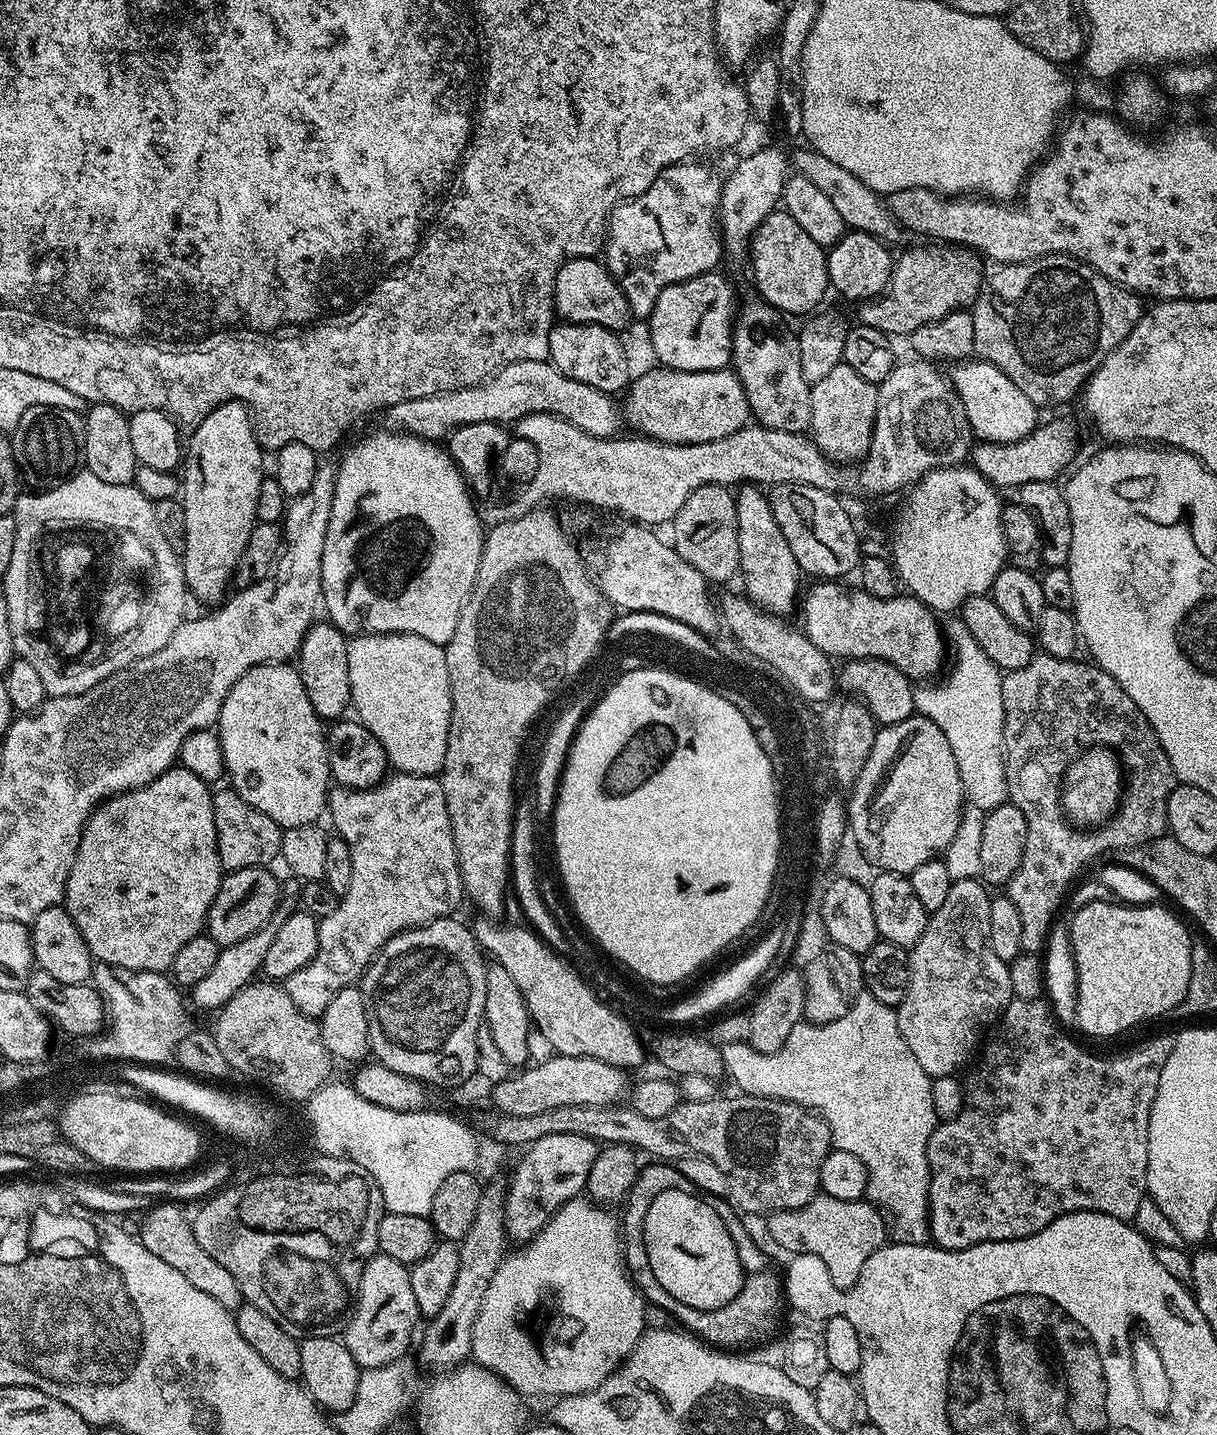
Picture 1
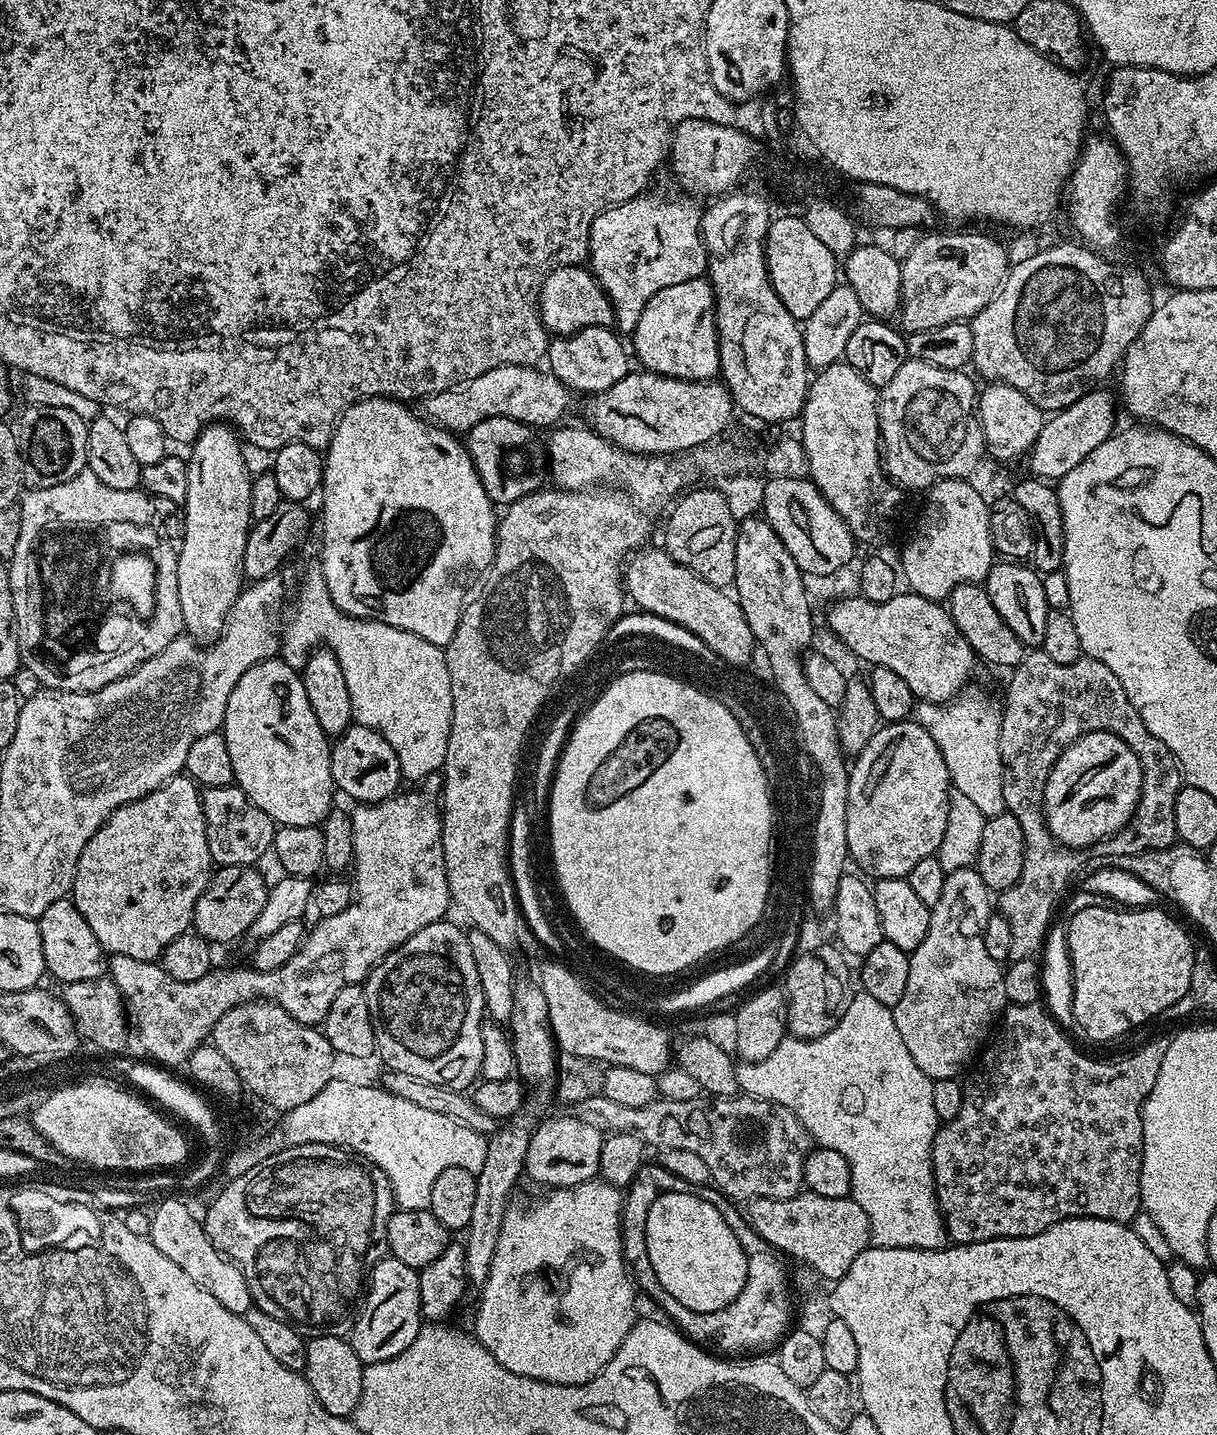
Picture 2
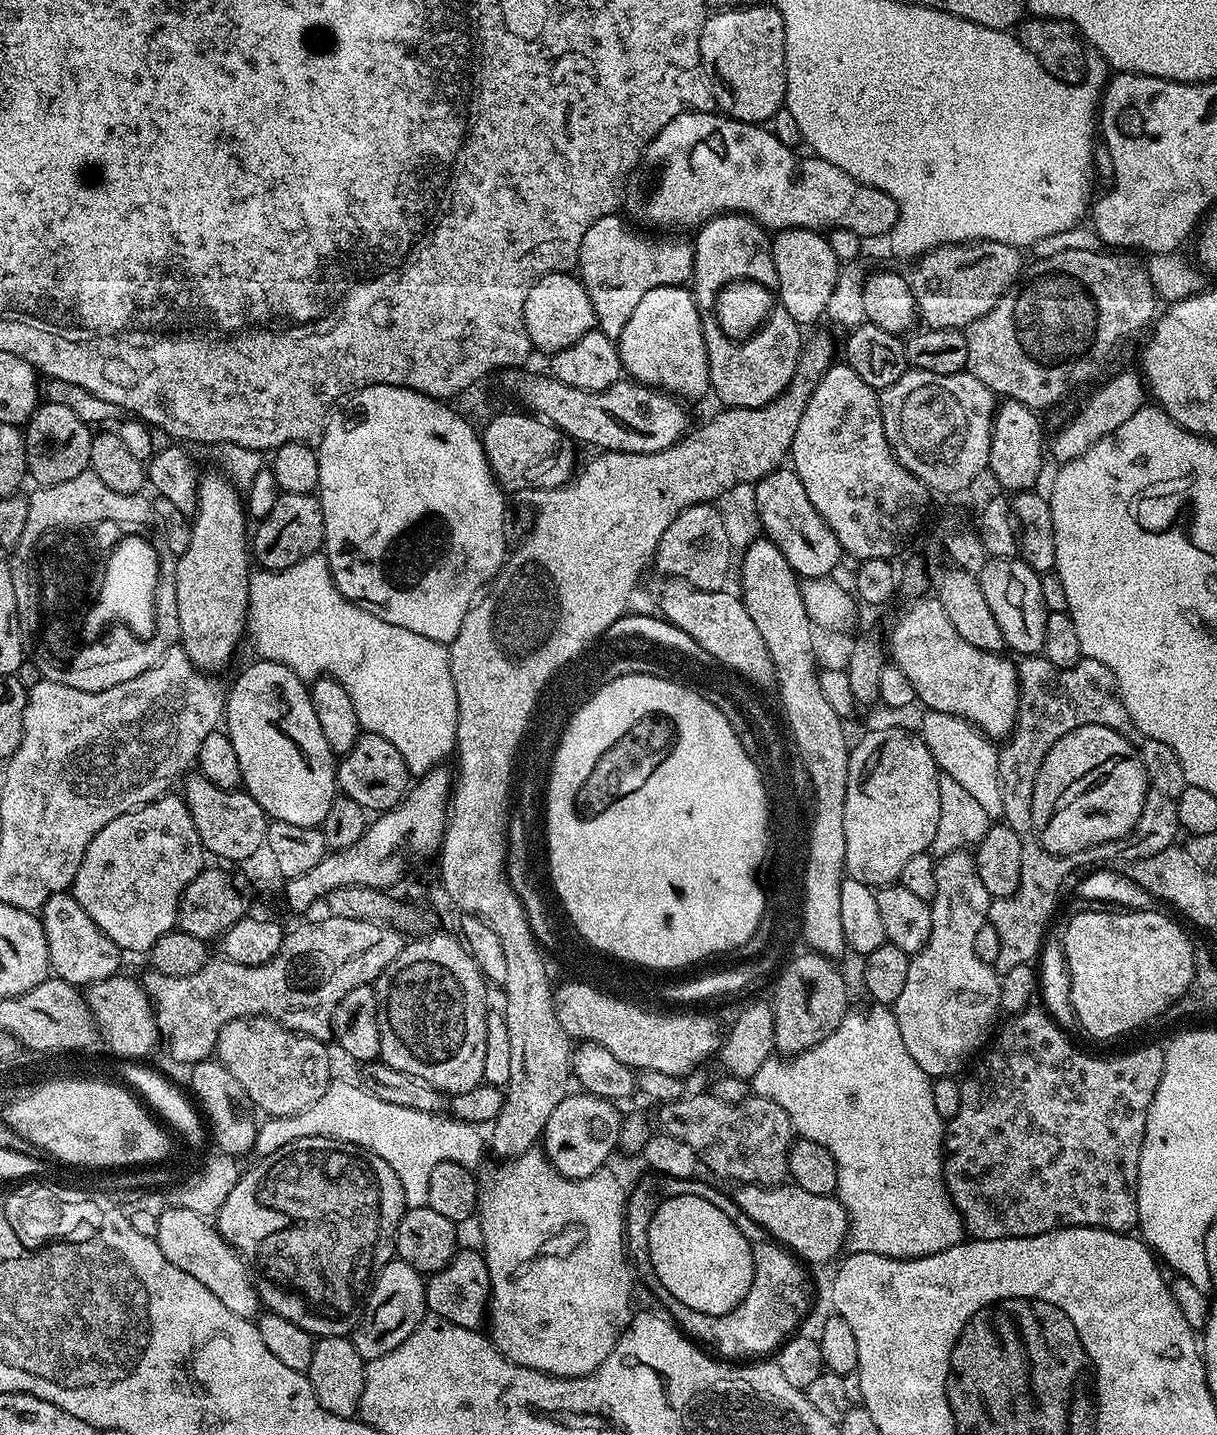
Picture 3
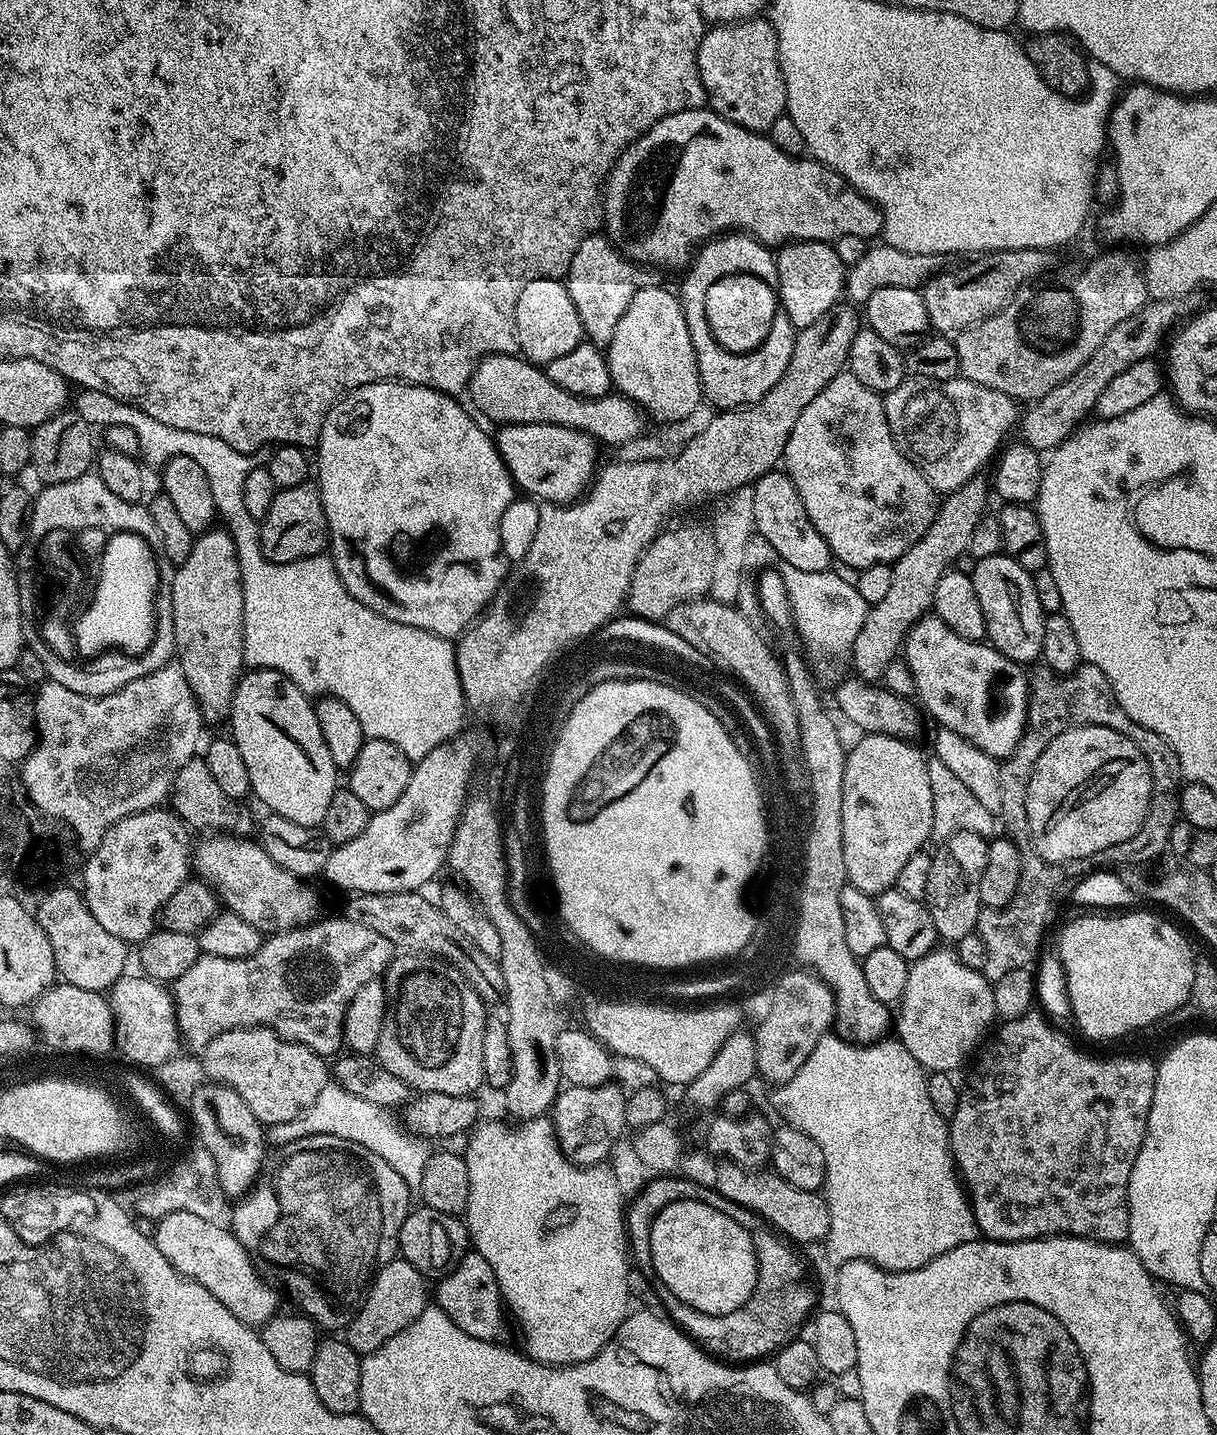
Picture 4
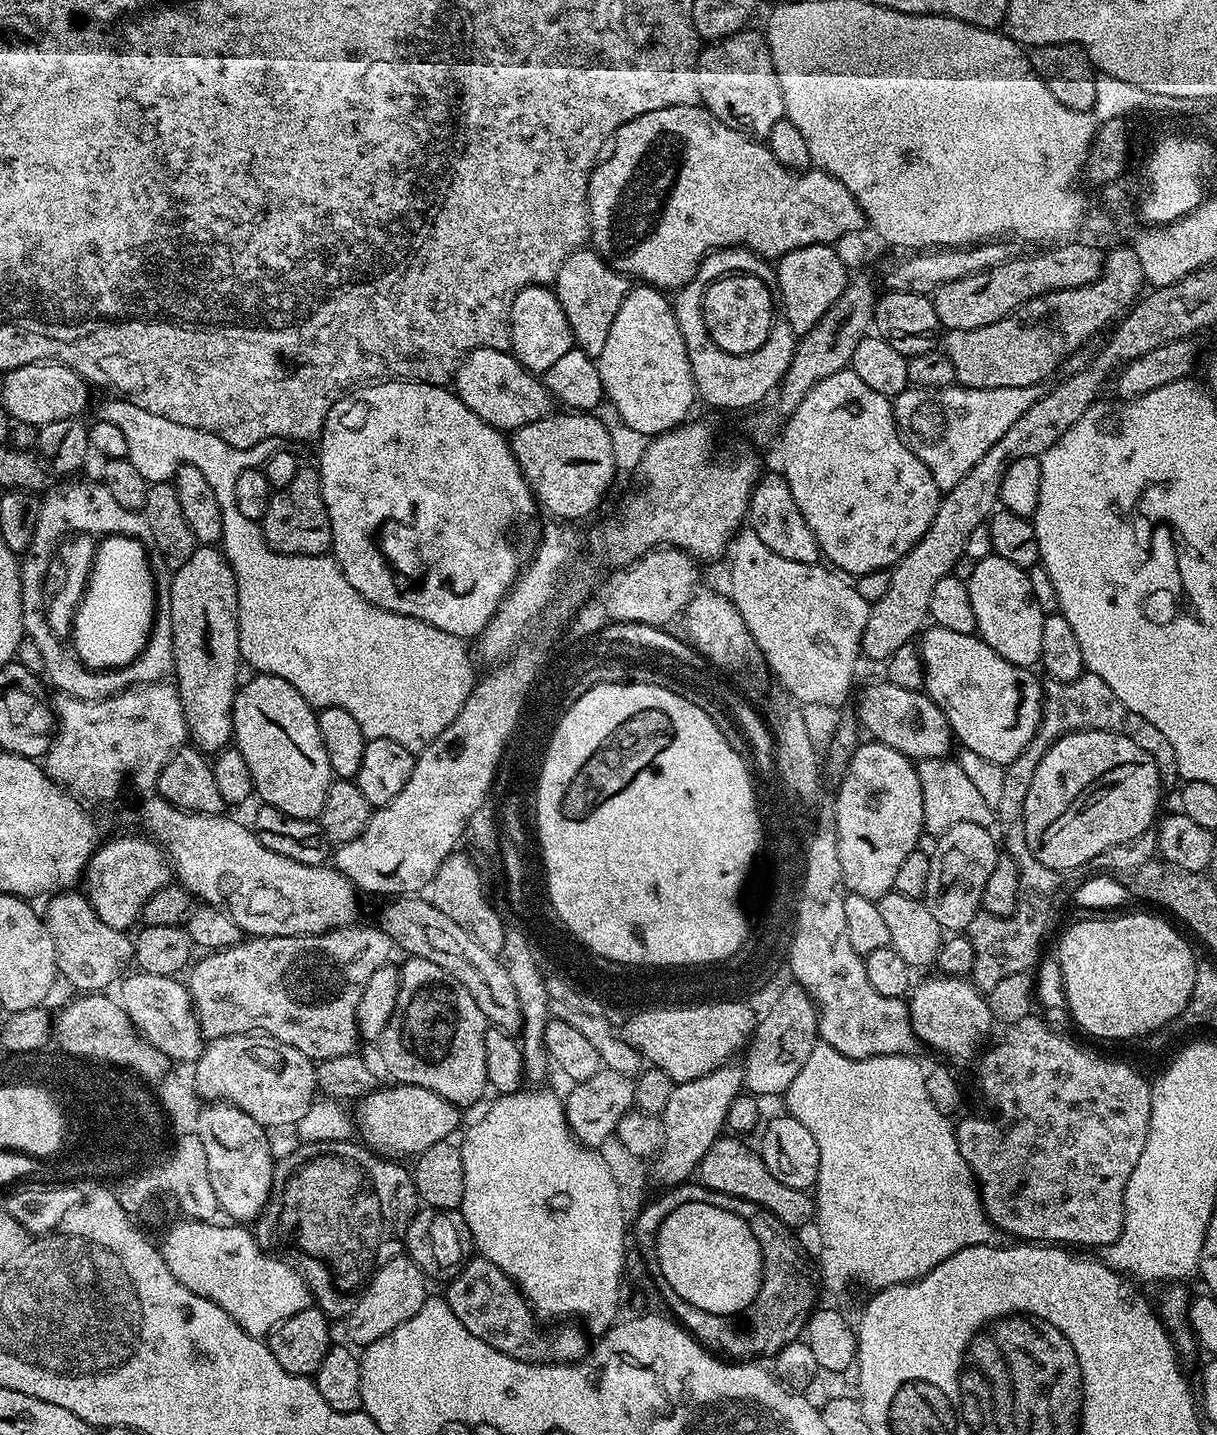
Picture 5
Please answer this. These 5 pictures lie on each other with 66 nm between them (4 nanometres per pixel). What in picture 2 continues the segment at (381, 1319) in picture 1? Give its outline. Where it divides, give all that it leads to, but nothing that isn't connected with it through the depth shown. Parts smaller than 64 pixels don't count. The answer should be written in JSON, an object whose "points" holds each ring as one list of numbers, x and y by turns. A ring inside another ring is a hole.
{"points":[[391,1258,378,1261,366,1280,366,1291,362,1296,362,1307,356,1317,356,1324,350,1333,350,1343,354,1354,365,1365,382,1362,402,1354,410,1342,420,1333,422,1317,420,1315,420,1295,417,1269,406,1266]]}

